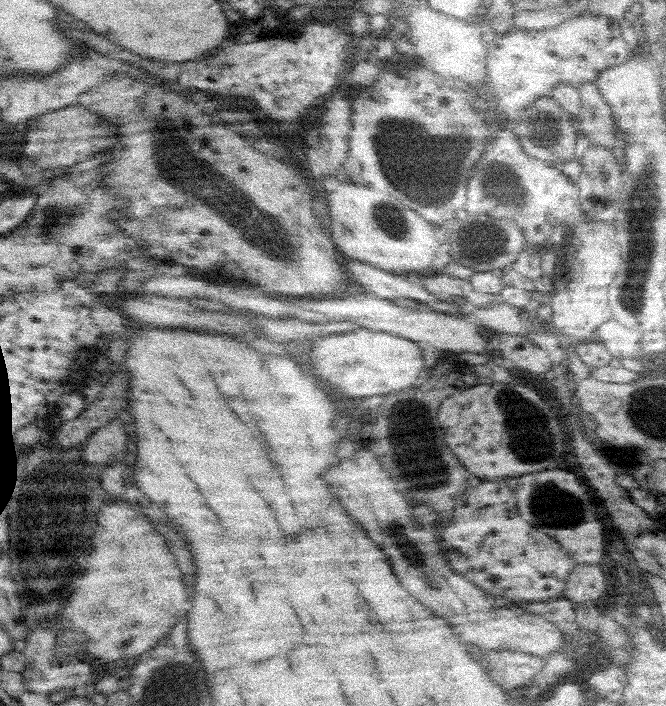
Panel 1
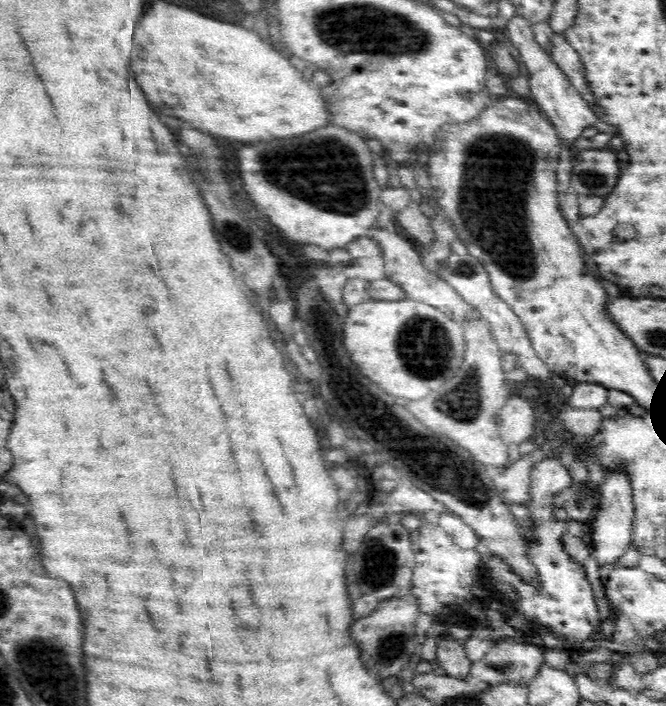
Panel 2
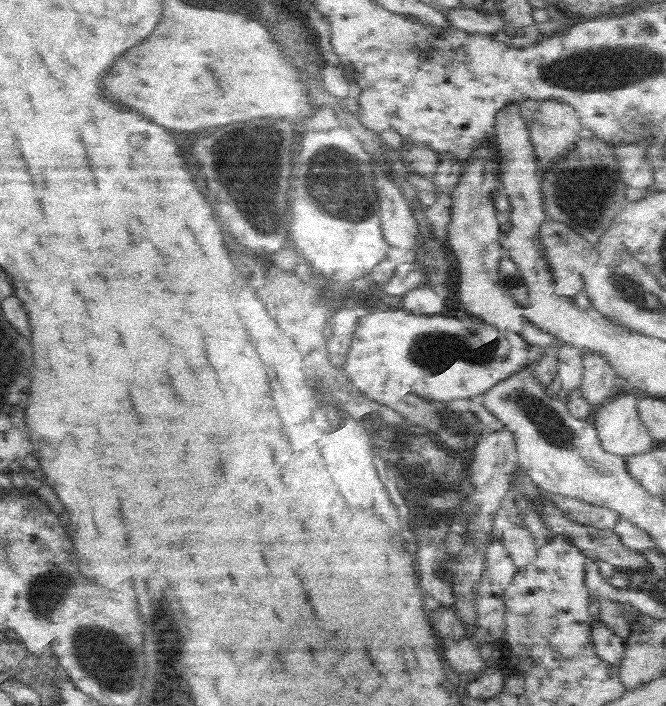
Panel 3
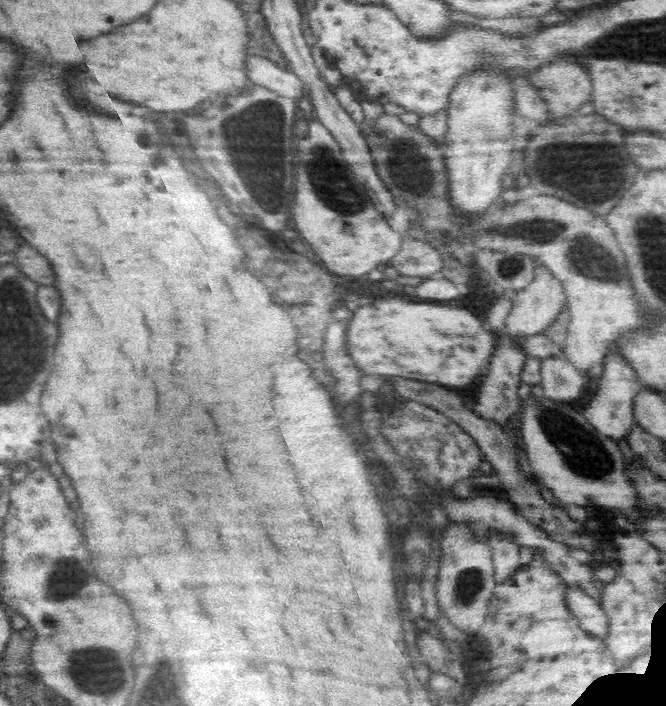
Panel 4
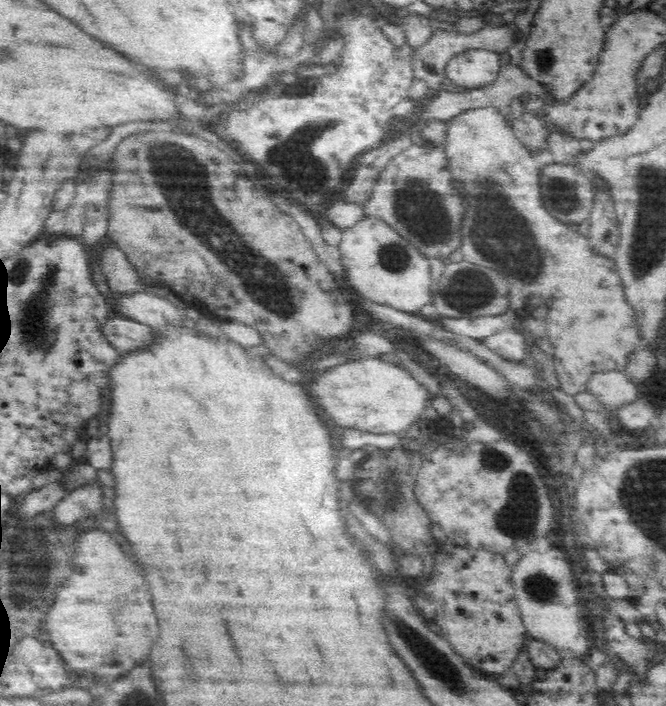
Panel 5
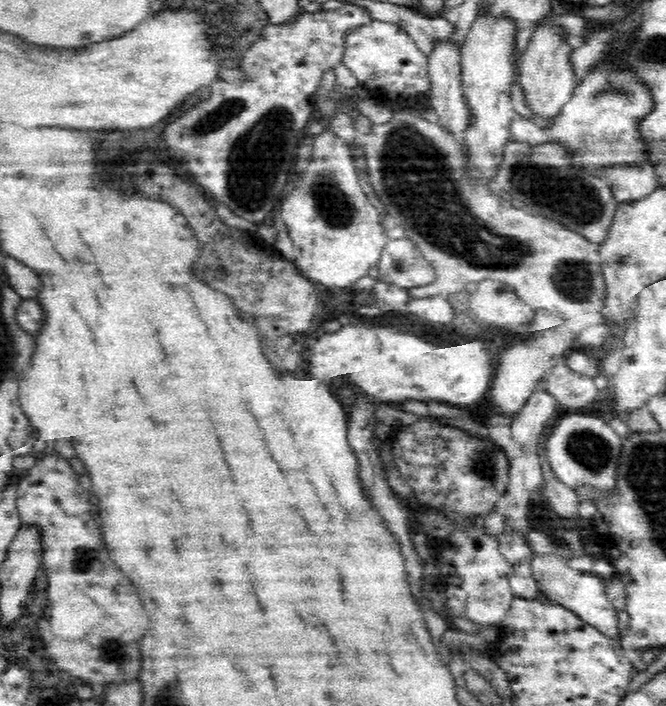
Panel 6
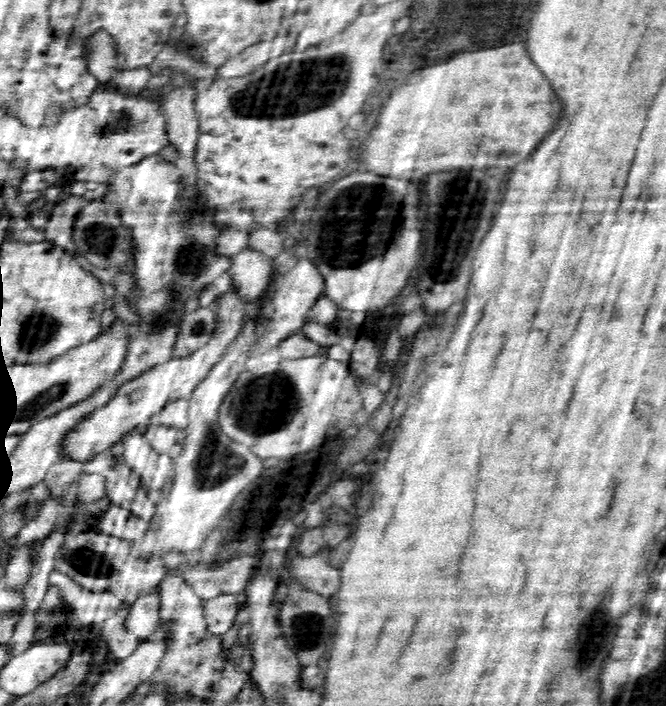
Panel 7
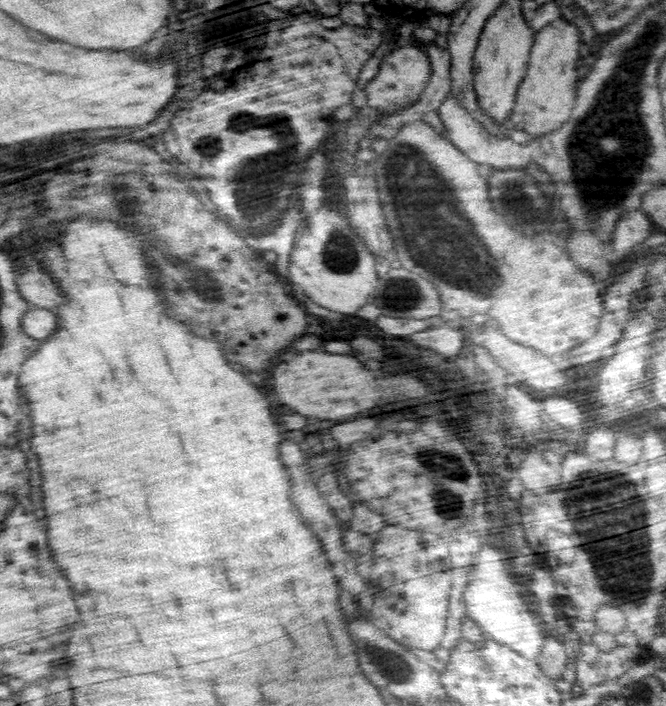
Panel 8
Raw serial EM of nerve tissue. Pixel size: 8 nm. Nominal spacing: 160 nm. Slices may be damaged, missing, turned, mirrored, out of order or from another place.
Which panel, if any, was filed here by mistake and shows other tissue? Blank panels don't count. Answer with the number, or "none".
none

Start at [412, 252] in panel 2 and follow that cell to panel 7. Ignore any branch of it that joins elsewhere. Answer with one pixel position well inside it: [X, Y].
[296, 292]

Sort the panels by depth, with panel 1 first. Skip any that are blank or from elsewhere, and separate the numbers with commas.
1, 5, 8, 6, 4, 3, 7, 2

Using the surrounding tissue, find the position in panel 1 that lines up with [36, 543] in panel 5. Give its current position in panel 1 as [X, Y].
[54, 518]

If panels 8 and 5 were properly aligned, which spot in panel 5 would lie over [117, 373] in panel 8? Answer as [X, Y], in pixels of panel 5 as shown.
[183, 382]

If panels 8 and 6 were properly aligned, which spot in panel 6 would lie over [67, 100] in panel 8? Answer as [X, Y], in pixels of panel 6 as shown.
[55, 96]

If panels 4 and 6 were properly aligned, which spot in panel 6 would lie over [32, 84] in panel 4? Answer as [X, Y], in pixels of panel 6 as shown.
[0, 85]

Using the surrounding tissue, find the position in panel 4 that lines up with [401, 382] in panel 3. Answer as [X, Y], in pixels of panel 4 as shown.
[414, 353]

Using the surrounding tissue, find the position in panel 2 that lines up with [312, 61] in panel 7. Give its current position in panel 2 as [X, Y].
[347, 6]

